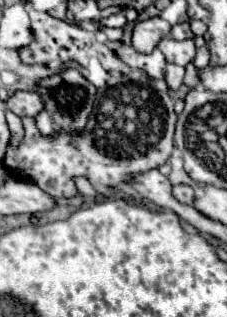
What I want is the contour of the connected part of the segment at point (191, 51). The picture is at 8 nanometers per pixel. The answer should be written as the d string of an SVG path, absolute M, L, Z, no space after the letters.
M165 37L157 47L165 55L167 63L175 63L175 65L185 67L187 63L191 63L195 59L195 43L191 39L175 41L171 37Z

